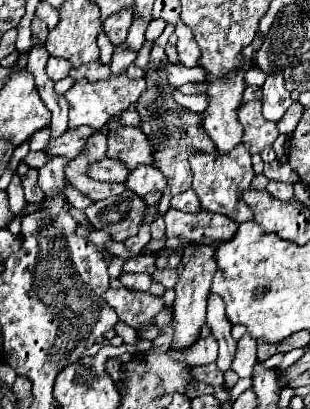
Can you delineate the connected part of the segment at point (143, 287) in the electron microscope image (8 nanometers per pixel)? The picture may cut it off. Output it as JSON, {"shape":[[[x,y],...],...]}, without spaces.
{"shape":[[[120,273],[120,283],[128,289],[136,289],[136,291],[146,291],[146,293],[154,293],[154,295],[162,295],[164,293],[164,287],[160,283],[156,283],[152,279],[152,275],[148,273]]]}

